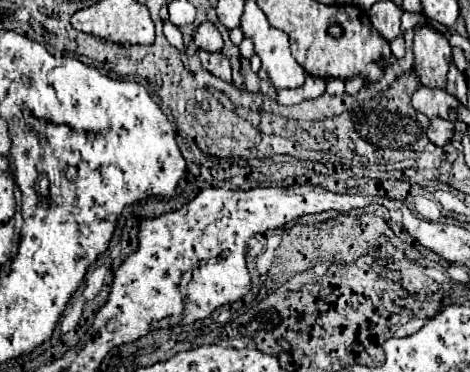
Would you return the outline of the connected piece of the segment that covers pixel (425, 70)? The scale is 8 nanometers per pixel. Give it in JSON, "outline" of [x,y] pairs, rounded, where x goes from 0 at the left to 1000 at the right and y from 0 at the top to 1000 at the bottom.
{"outline":[[[889,75],[881,97],[881,188],[894,220],[911,237],[949,237],[957,167],[962,129],[953,108],[915,75]]]}

